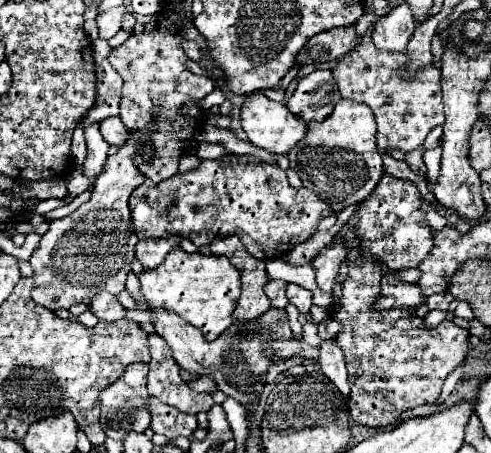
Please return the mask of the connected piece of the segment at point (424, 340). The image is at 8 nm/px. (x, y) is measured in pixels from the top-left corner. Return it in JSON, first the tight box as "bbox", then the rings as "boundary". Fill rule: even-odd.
{"bbox":[331,248,469,426],"boundary":[[[353,248],[347,254],[347,278],[341,282],[341,300],[339,308],[333,310],[331,318],[341,322],[341,330],[335,336],[347,364],[351,394],[349,394],[349,412],[355,422],[363,426],[391,426],[399,420],[399,416],[415,406],[433,404],[439,394],[445,378],[459,366],[469,352],[467,330],[455,326],[449,320],[443,320],[437,328],[425,330],[423,318],[413,314],[413,308],[389,308],[377,310],[375,302],[381,296],[381,276],[383,270],[379,266],[377,256],[367,256],[361,248]]]}

